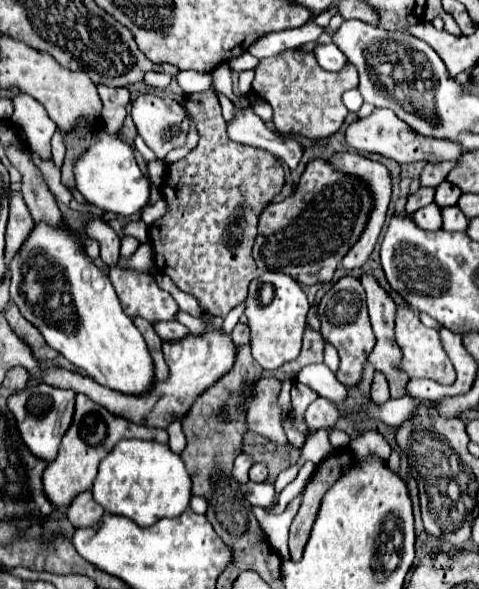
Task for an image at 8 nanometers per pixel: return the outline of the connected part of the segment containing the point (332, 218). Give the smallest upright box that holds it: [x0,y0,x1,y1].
[253,159,371,285]

